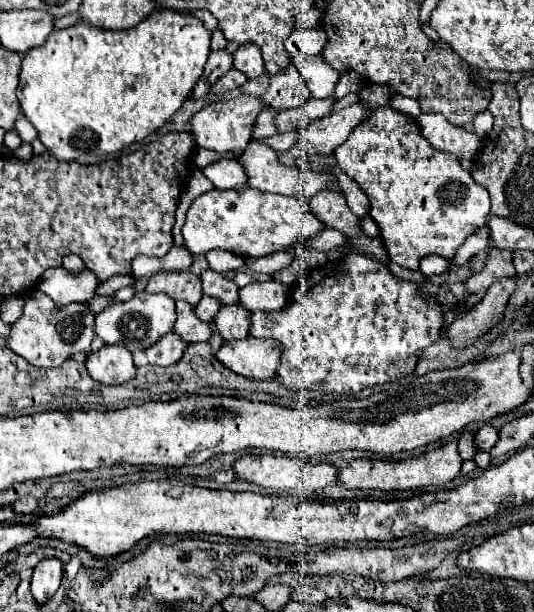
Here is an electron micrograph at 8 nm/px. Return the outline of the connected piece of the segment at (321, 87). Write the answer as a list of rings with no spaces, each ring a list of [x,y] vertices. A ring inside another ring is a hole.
[[[296,56],[298,72],[314,98],[328,98],[334,92],[340,72],[334,70],[322,56]]]

